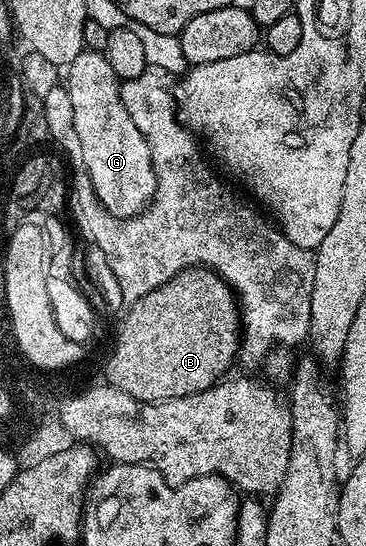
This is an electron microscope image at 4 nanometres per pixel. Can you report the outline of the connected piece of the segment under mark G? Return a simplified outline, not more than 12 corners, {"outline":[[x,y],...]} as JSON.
{"outline":[[84,49],[65,87],[84,170],[129,219],[157,189],[150,147],[104,53]]}

